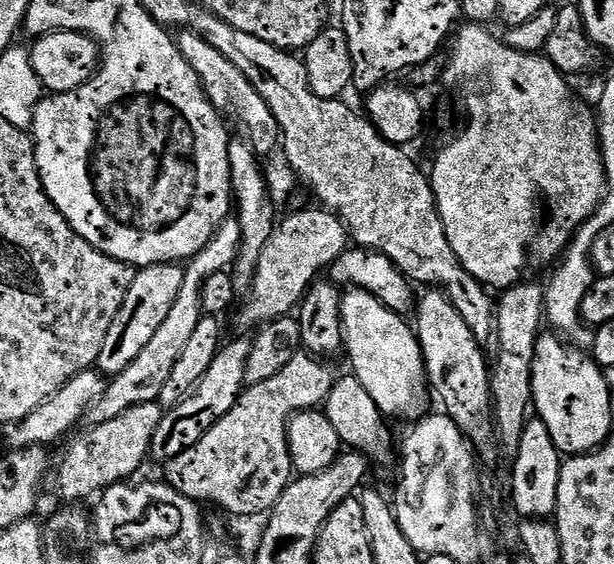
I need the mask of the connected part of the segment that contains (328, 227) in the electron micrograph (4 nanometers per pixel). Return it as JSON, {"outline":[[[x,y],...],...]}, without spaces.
{"outline":[[[325,207],[310,208],[294,211],[298,213],[283,221],[281,218],[274,234],[262,249],[254,285],[245,298],[246,306],[238,313],[238,325],[242,328],[239,330],[254,331],[268,321],[293,314],[301,306],[302,298],[316,278],[325,274],[339,255],[346,252],[348,230],[341,217]]]}

